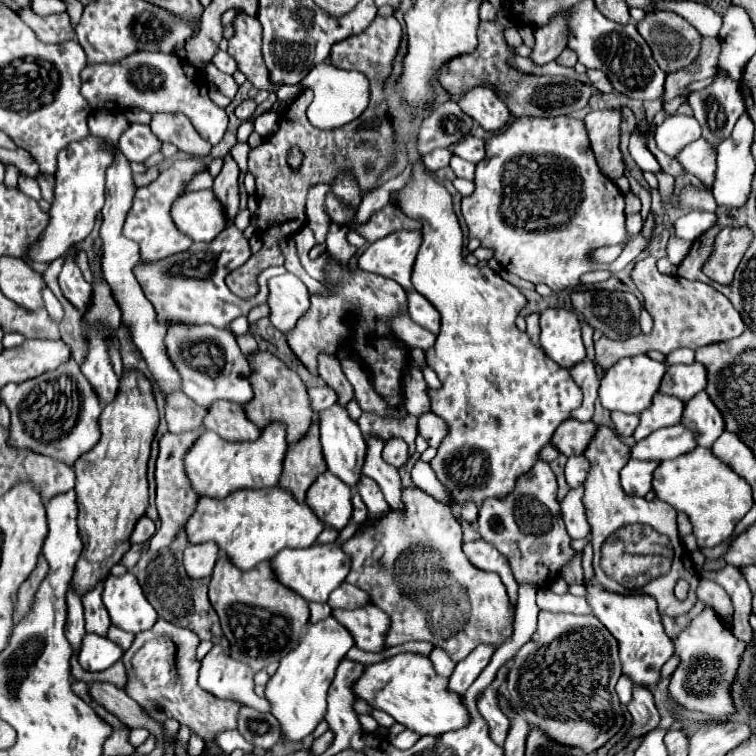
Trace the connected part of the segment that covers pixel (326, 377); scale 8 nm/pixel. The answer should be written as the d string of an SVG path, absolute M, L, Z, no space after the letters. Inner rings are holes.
M321 355L319 357L319 373L321 373L321 379L325 381L325 385L329 385L339 395L337 405L345 407L353 399L353 387L347 381L347 377L343 375L339 359L329 357L329 355Z

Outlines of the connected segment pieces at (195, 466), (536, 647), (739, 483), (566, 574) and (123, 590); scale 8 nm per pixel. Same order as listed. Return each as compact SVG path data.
M285 423L267 425L259 439L255 441L225 441L219 435L205 431L195 445L187 451L185 471L193 483L197 495L205 497L227 497L235 489L259 489L259 487L275 487L281 477L283 459L287 453L287 431Z
M541 611L537 631L513 659L513 667L505 681L505 693L509 693L517 709L525 713L529 725L539 727L549 739L555 739L555 743L563 743L565 747L579 747L585 753L593 753L619 733L625 723L619 697L615 695L615 685L621 673L617 641L595 615Z
M697 447L677 459L663 461L655 471L653 491L661 501L675 507L675 511L683 511L691 519L693 535L697 537L697 545L701 549L715 547L729 539L735 525L753 505L751 485L725 461L717 459L709 449L703 447Z
M579 553L567 567L563 567L563 571L559 573L559 577L565 581L565 583L583 583L583 567L581 567L581 559L583 559L583 553Z
M109 575L103 585L103 603L109 611L113 625L129 633L147 631L155 625L157 611L145 599L135 575Z

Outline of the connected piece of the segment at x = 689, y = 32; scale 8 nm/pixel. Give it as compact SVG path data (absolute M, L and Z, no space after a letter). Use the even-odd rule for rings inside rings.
M671 11L649 13L641 23L637 23L637 29L639 29L641 37L649 43L649 47L653 51L653 59L659 63L659 67L665 73L689 67L697 59L697 55L701 51L699 31L691 23L687 23L683 17L679 17L677 13L671 13Z

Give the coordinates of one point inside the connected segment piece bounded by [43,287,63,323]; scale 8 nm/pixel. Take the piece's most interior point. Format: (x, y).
(52, 305)

